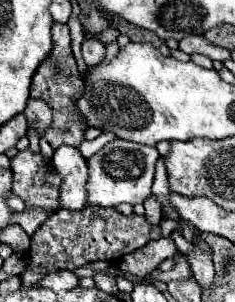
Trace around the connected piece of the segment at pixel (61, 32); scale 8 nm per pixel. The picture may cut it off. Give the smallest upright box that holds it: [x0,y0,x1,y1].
[30,24,86,160]

